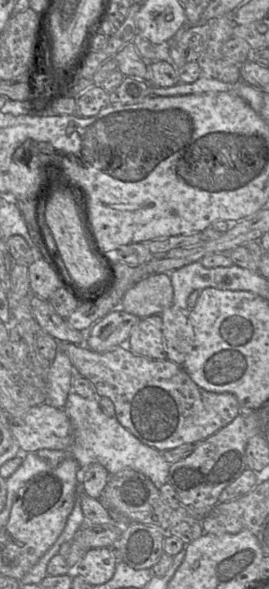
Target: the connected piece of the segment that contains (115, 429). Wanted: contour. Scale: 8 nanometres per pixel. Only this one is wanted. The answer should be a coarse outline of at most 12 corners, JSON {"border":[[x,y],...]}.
{"border":[[71,392],[66,450],[36,454],[50,466],[74,459],[110,476],[135,470],[160,489],[170,465],[94,400]]}

